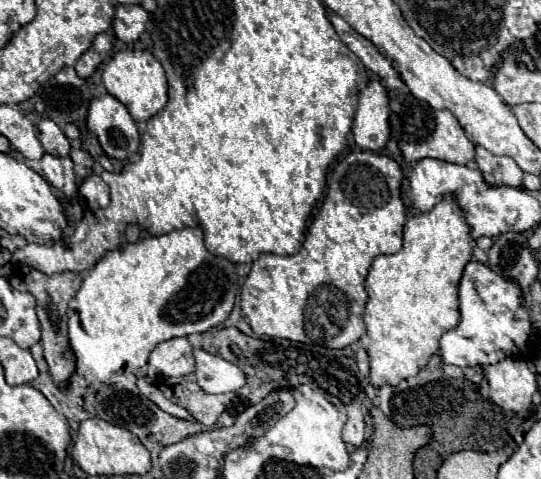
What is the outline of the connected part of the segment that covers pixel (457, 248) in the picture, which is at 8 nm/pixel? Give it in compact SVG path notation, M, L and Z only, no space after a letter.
M443 198L431 212L407 220L403 230L403 248L397 254L377 256L373 260L365 282L369 300L363 314L367 336L371 340L367 354L371 364L369 382L373 386L397 385L405 378L417 376L437 352L441 334L459 324L457 286L465 264L471 260L471 248L473 240L469 236L469 226L465 224L463 212L455 206L453 198Z

